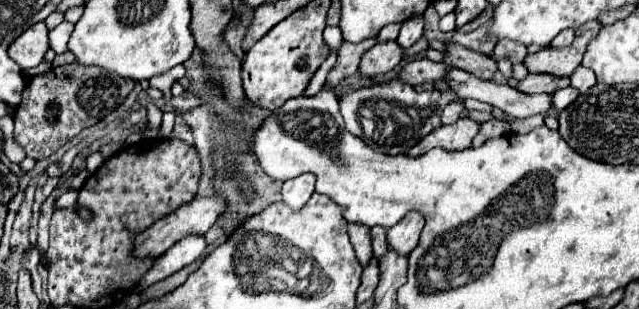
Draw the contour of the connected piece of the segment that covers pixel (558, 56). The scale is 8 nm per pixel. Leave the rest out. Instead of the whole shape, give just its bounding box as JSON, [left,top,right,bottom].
[524,20,600,76]

